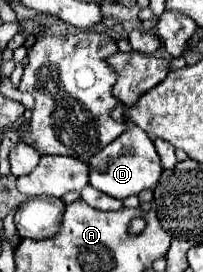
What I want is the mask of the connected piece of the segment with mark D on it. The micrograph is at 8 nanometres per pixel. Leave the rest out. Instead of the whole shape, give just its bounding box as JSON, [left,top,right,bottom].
[89,125,163,199]

